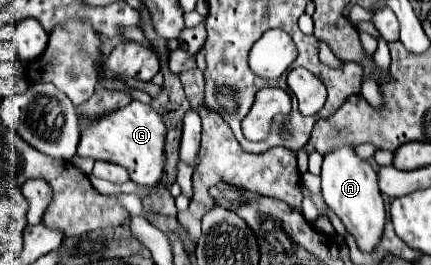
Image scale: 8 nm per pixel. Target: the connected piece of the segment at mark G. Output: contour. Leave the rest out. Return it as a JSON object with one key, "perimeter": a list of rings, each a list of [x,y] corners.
{"perimeter":[[[133,101],[89,123],[83,123],[77,153],[81,157],[123,165],[129,171],[131,181],[135,181],[137,185],[155,185],[161,179],[163,171],[163,141],[165,141],[165,125],[157,115],[157,111],[151,105]]]}

